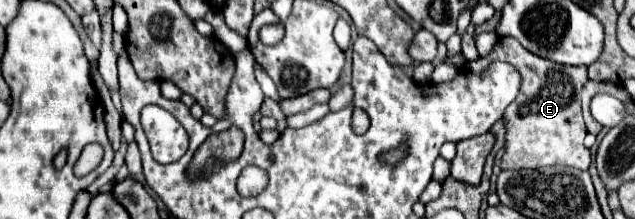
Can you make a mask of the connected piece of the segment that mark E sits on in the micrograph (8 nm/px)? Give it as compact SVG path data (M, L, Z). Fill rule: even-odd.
M502 37L488 57L470 61L468 71L484 71L492 61L506 61L520 71L520 93L506 109L506 153L502 169L538 169L546 165L568 165L588 169L590 151L584 147L586 127L582 119L580 95L588 81L586 67L566 67L526 51L516 39Z

